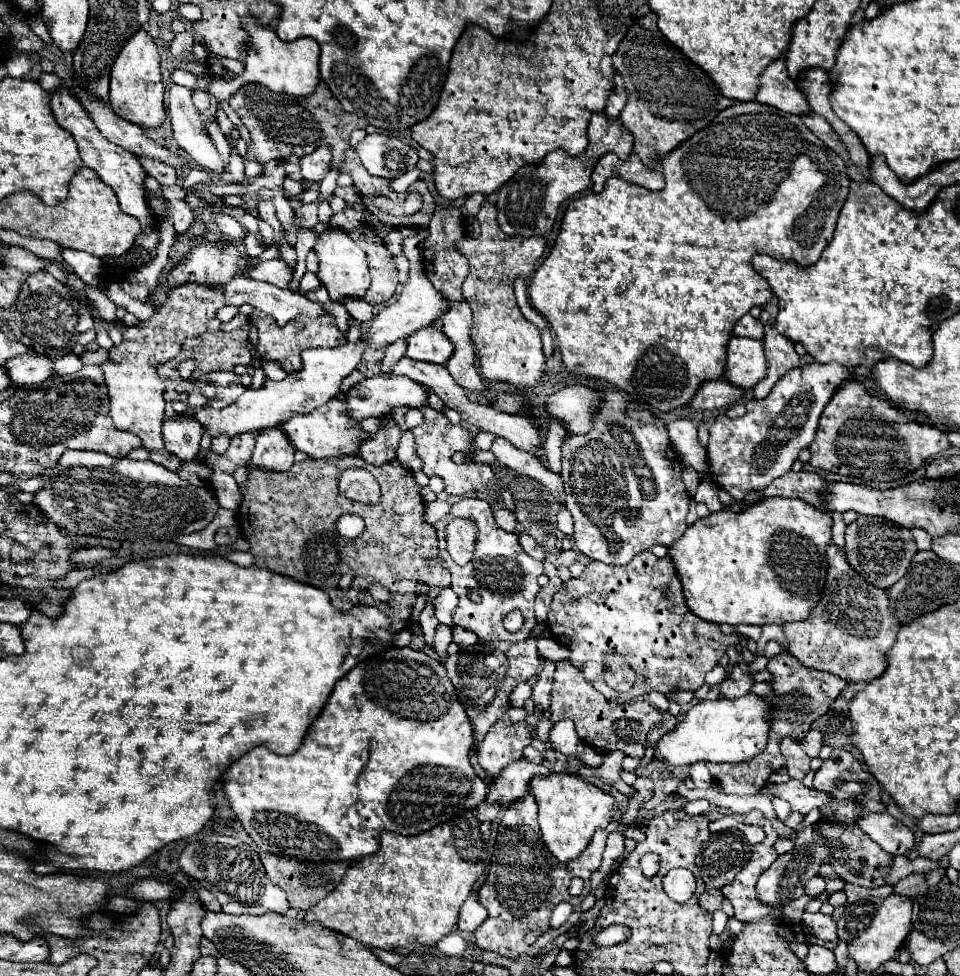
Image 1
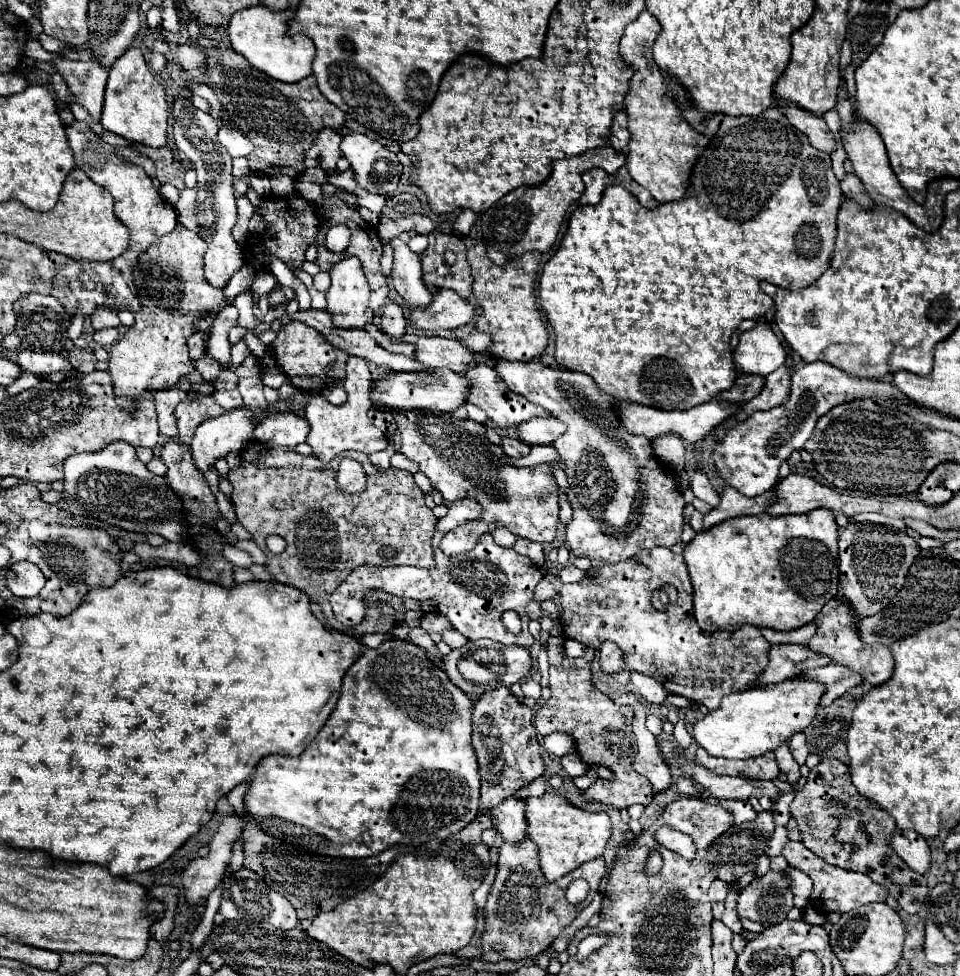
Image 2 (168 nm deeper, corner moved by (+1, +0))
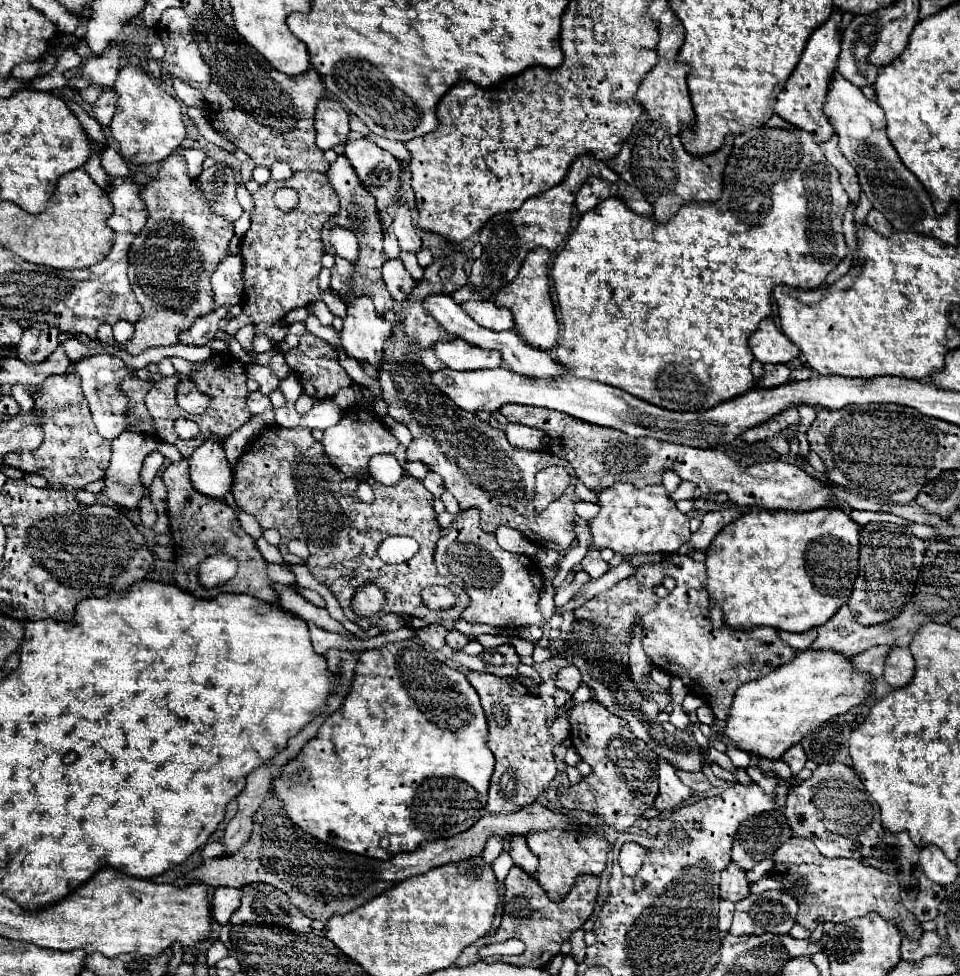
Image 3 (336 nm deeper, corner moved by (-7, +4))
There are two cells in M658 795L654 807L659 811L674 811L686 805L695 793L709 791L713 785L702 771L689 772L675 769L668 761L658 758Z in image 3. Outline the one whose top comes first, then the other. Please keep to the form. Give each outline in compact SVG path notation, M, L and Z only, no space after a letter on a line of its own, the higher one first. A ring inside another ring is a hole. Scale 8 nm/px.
M658 758L658 795L654 807L659 811L674 811L686 805L693 791L676 775L676 769L668 761Z
M676 769L676 775L682 783L687 785L695 793L707 792L713 787L702 771L689 772Z

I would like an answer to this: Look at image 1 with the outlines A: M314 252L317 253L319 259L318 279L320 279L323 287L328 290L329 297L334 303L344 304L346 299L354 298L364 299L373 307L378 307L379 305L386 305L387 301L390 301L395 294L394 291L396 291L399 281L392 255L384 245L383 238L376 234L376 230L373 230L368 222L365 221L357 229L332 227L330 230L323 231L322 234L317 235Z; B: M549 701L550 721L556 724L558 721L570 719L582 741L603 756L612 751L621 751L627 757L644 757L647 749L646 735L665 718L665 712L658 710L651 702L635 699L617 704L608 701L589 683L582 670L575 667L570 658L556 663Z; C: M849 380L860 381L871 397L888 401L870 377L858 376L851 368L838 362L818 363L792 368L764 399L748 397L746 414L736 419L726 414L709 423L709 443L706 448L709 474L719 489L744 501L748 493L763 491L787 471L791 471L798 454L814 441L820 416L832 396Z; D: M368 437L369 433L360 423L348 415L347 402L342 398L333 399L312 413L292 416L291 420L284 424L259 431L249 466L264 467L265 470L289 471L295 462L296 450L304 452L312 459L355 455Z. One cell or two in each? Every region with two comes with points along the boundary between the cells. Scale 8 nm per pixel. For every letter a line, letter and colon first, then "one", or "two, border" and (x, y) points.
A: two, border (340, 229), (362, 249), (366, 256), (370, 282), (363, 298)
B: one
C: one
D: two, border (279, 425), (287, 439), (297, 449)

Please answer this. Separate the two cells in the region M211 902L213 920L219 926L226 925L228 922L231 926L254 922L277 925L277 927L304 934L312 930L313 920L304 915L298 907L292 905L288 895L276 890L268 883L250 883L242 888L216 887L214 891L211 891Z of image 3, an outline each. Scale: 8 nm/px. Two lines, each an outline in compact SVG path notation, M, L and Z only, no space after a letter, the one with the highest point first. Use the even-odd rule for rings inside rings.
M250 883L242 887L241 906L229 918L231 926L246 923L266 923L307 934L312 919L292 905L289 896L268 883Z
M221 886L211 891L214 922L219 926L226 925L234 911L241 906L242 898L242 888Z

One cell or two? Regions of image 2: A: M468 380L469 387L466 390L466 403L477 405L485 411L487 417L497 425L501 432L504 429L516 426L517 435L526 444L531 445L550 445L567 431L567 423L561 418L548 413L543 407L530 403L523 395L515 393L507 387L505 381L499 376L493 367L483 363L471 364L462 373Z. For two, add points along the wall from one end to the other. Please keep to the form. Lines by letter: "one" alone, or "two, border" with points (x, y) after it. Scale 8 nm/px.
A: two, border (548, 414), (532, 416), (516, 426)

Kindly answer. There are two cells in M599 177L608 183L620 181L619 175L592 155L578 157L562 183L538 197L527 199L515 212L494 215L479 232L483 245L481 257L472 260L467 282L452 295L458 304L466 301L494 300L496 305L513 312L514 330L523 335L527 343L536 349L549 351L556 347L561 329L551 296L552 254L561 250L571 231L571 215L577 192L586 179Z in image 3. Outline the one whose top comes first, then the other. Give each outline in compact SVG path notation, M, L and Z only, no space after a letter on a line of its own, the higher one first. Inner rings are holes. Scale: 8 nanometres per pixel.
M592 155L578 157L571 164L570 171L562 183L545 191L538 197L527 199L515 212L494 215L479 232L479 243L483 245L481 257L472 260L467 282L452 295L458 304L466 301L492 300L498 291L511 284L523 266L531 249L537 246L547 248L550 253L561 250L571 231L571 215L577 192L581 190L586 179L599 177L608 183L620 181L619 175L606 165L606 162L595 160Z
M537 246L531 249L517 274L517 278L511 284L504 286L504 289L498 291L493 298L496 305L506 307L513 312L514 330L523 335L523 338L532 347L543 351L549 351L552 347L556 347L561 334L558 316L555 314L554 303L551 299L553 286L550 276L551 259L552 253L547 248Z

